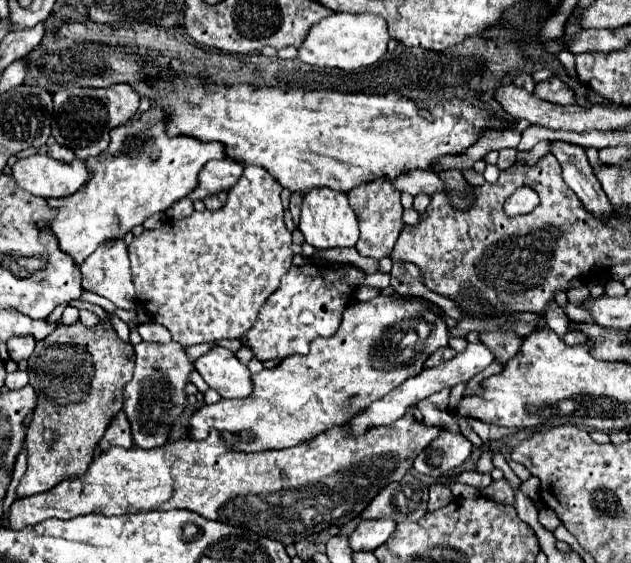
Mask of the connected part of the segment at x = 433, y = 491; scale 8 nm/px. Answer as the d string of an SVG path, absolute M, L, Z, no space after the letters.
M445 484L429 486L429 512L447 506L453 500L453 492Z

